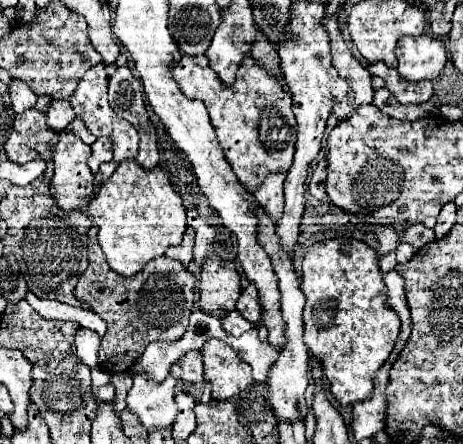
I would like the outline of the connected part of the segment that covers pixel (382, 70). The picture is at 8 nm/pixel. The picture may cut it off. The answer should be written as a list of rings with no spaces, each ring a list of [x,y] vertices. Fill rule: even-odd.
[[[372,63],[368,67],[368,71],[372,75],[382,77],[386,81],[388,91],[392,91],[394,97],[402,105],[420,105],[432,97],[432,83],[430,81],[408,81],[396,69],[386,67],[384,63]]]

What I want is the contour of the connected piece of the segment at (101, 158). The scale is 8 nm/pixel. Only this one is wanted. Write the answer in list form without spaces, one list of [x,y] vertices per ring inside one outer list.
[[[100,137],[90,147],[92,147],[92,155],[88,159],[88,165],[90,165],[92,173],[98,173],[100,163],[112,161],[112,143],[108,141],[108,137]]]

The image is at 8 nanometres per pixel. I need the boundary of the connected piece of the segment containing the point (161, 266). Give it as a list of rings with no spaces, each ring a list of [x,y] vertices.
[[[96,225],[88,231],[88,261],[90,265],[76,285],[76,297],[90,303],[90,309],[108,325],[100,347],[100,365],[106,371],[128,371],[148,343],[176,341],[184,335],[194,303],[194,277],[184,265],[168,257],[156,257],[134,277],[122,277],[104,261]]]

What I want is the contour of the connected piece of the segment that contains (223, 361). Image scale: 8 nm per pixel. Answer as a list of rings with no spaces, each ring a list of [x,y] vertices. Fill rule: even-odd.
[[[210,339],[202,347],[204,377],[212,383],[214,399],[230,399],[252,385],[252,371],[232,347],[218,339]]]

